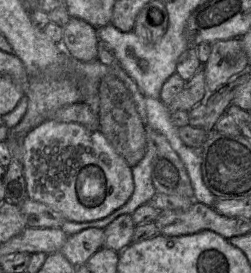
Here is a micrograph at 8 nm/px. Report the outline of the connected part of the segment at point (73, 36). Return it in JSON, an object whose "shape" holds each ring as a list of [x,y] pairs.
{"shape":[[[70,17],[62,27],[62,46],[75,59],[91,62],[97,56],[96,29],[82,19]]]}

